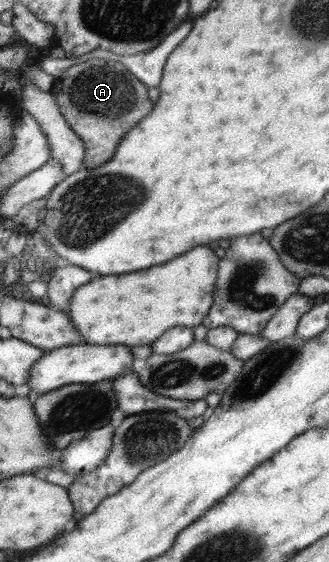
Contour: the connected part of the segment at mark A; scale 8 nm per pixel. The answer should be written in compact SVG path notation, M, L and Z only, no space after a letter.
M92 58L74 64L54 77L50 90L68 127L83 141L82 166L87 170L106 163L127 129L152 109L147 87L116 60Z

